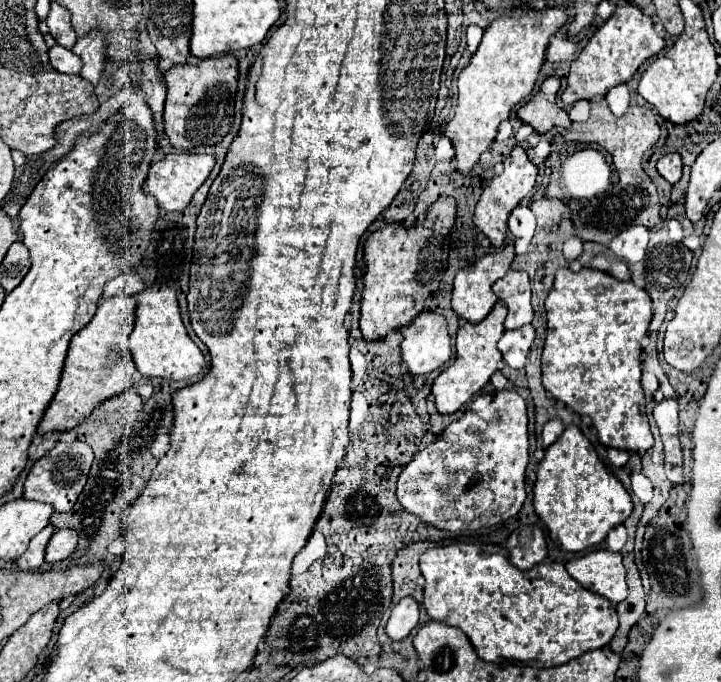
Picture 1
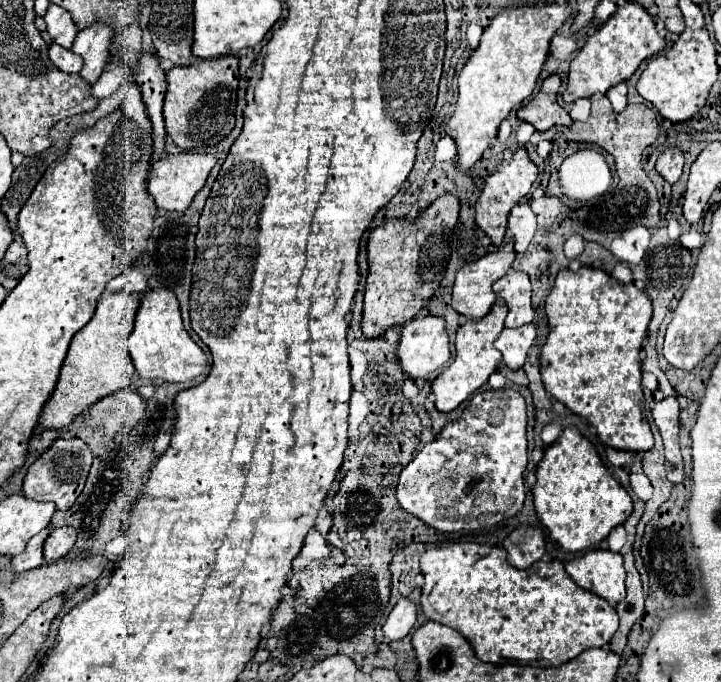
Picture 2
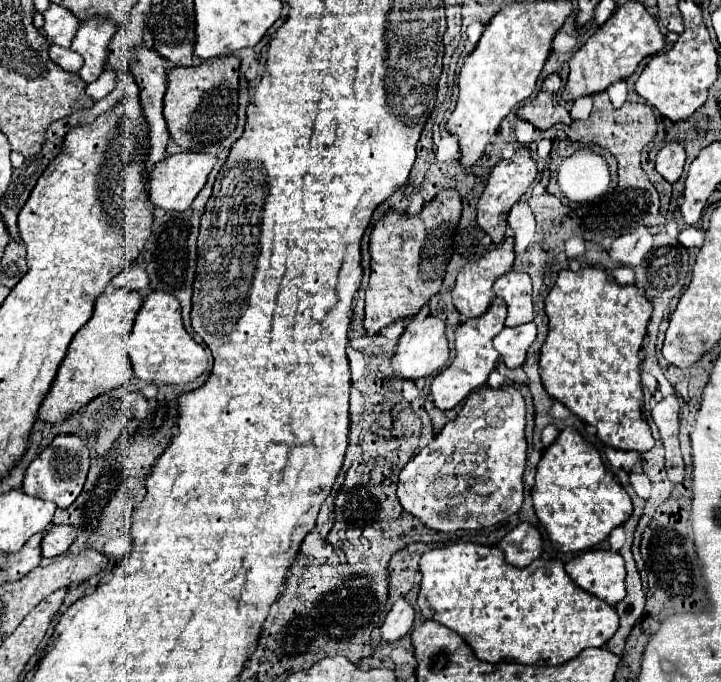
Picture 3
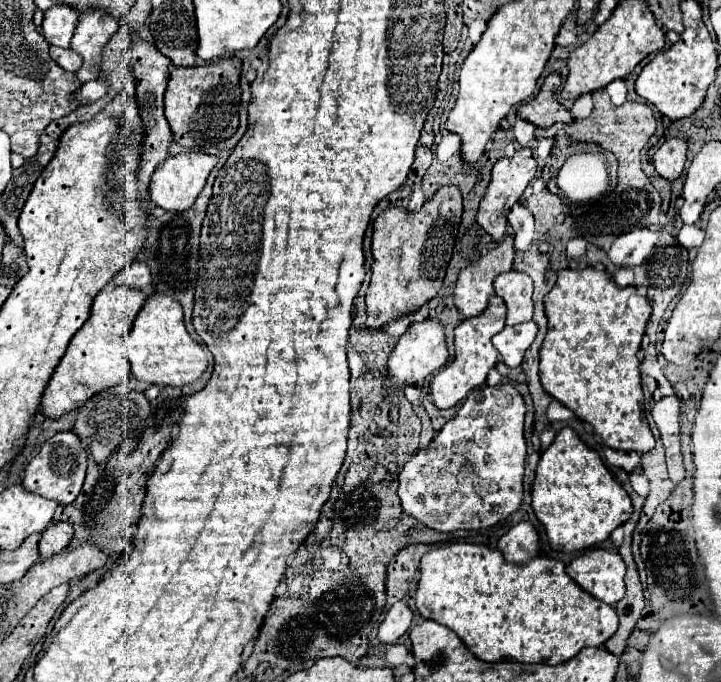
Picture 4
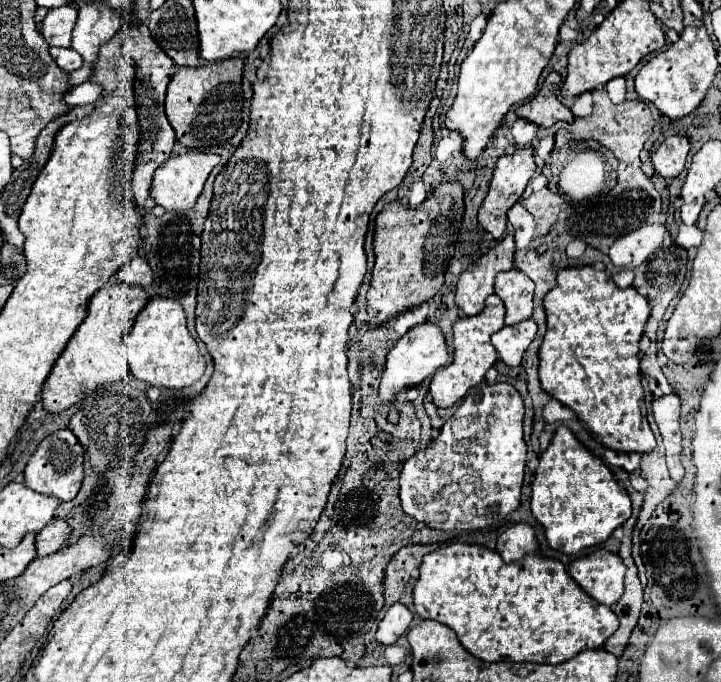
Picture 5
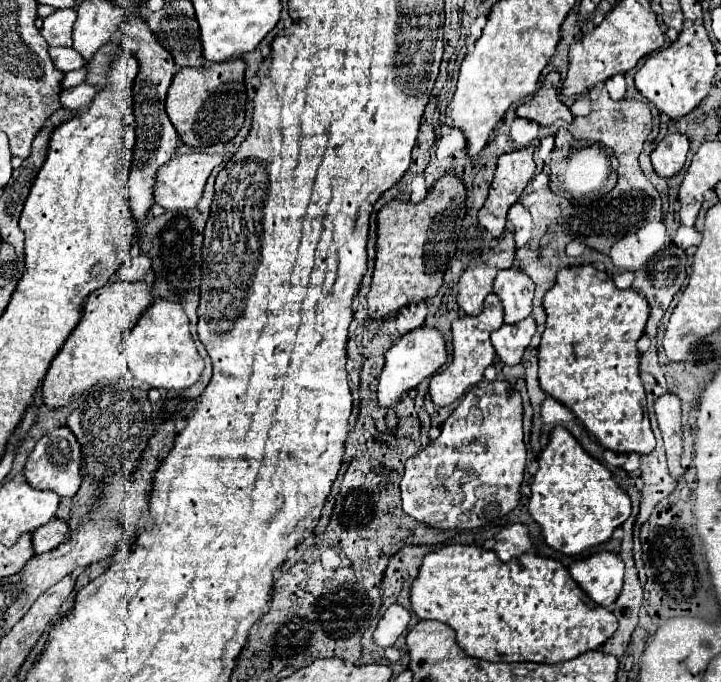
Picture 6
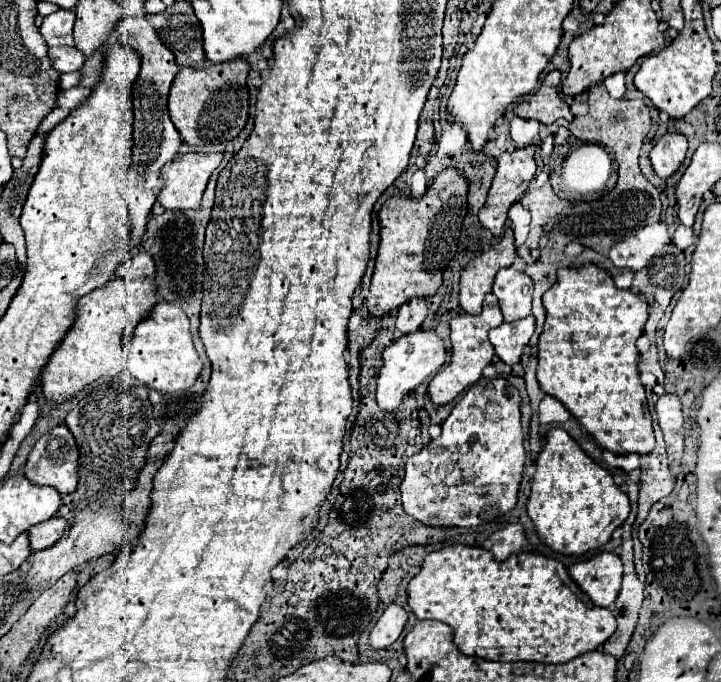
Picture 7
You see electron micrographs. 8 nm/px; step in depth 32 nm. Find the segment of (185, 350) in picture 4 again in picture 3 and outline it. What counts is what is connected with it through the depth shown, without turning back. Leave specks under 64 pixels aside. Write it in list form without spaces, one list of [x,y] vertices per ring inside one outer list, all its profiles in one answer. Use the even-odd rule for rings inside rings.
[[[154,290],[144,296],[142,308],[136,316],[136,324],[126,340],[126,352],[134,362],[136,378],[146,382],[186,384],[198,378],[208,366],[204,348],[192,340],[182,324],[178,300],[174,298],[174,294],[164,290]]]

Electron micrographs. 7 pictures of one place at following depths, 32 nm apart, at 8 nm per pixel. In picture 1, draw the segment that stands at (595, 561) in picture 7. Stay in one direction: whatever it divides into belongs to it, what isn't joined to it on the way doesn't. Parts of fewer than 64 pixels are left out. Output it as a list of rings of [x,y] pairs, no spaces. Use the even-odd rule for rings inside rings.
[[[596,550],[566,564],[568,574],[584,588],[608,598],[614,606],[628,596],[626,570],[620,552]]]

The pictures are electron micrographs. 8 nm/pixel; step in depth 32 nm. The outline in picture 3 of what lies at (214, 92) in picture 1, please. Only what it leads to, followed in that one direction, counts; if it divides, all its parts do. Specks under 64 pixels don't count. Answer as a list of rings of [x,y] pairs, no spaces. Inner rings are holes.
[[[236,56],[204,60],[200,66],[172,68],[164,96],[164,118],[170,138],[184,150],[208,148],[218,144],[236,128],[238,108],[238,68]]]

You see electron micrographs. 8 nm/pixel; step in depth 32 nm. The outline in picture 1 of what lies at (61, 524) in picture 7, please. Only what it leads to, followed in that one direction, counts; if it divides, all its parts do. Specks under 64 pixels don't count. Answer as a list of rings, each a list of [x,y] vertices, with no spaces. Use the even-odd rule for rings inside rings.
[[[58,530],[54,538],[50,538],[50,546],[46,546],[46,562],[56,564],[66,560],[78,544],[78,534],[74,530]]]

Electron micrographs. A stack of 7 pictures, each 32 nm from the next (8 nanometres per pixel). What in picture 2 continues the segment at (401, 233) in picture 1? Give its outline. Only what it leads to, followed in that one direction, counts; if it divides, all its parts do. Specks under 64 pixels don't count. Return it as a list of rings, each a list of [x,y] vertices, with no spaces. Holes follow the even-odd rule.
[[[444,194],[438,200],[434,200],[422,216],[416,220],[384,220],[382,226],[370,232],[368,238],[368,278],[366,278],[366,290],[364,290],[364,308],[362,308],[362,332],[366,338],[378,338],[392,326],[402,326],[426,306],[426,302],[434,296],[434,292],[440,288],[440,282],[446,272],[446,264],[450,258],[450,234],[452,228],[458,222],[458,198],[454,194]]]

